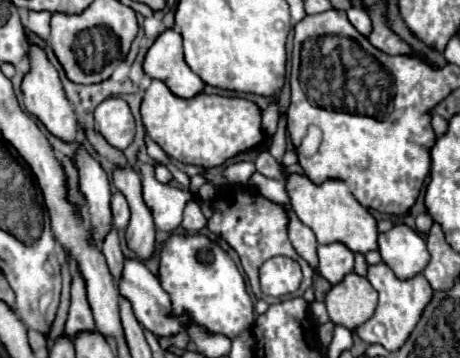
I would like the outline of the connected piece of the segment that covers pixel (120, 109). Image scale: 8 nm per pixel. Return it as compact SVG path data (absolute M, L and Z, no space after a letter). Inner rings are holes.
M106 98L94 111L95 130L114 148L126 150L136 132L134 116L122 98Z

